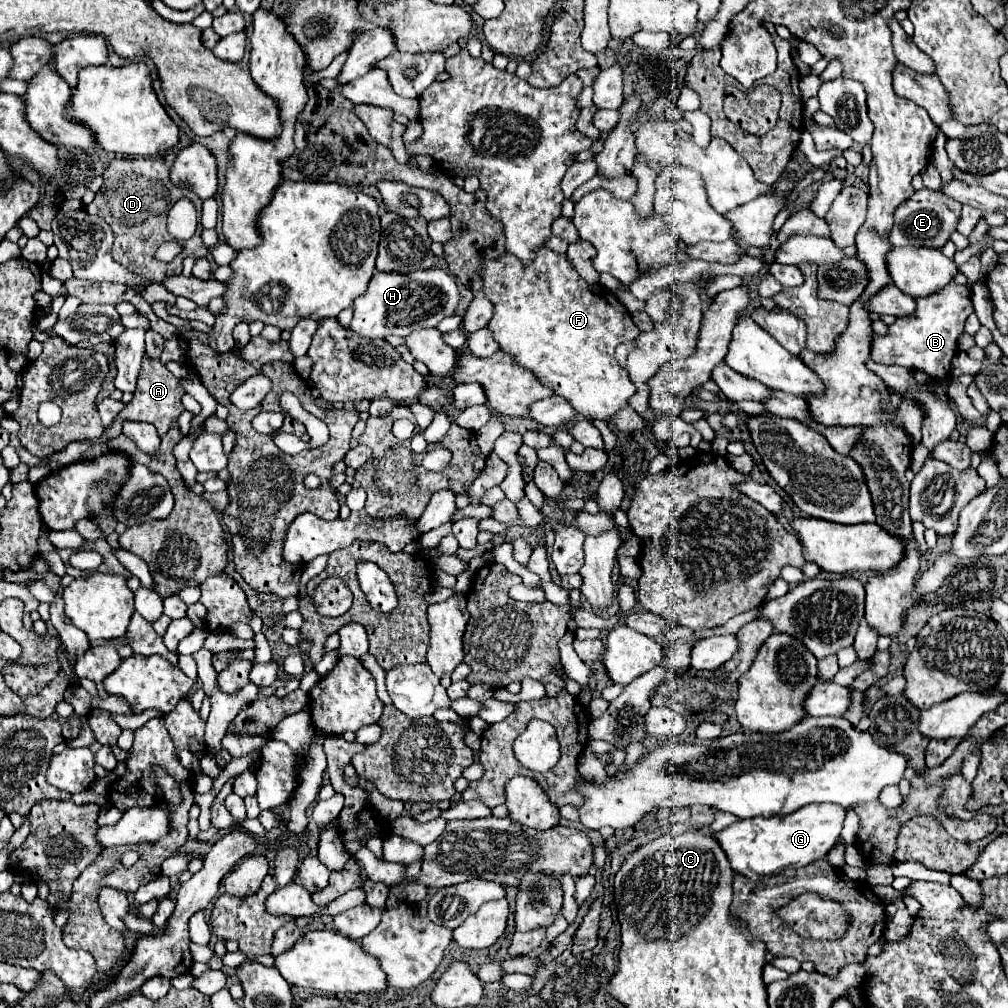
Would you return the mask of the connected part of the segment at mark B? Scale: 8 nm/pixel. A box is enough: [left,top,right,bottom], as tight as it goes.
[871,284,973,378]

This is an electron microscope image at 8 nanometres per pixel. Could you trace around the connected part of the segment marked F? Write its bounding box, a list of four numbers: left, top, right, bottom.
[481,248,639,422]

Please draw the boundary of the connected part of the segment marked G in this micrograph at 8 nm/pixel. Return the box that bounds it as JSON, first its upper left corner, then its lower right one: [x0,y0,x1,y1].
[717,803,847,880]

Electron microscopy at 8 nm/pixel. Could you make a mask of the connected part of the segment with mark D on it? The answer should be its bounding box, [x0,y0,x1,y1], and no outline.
[85,154,209,284]

